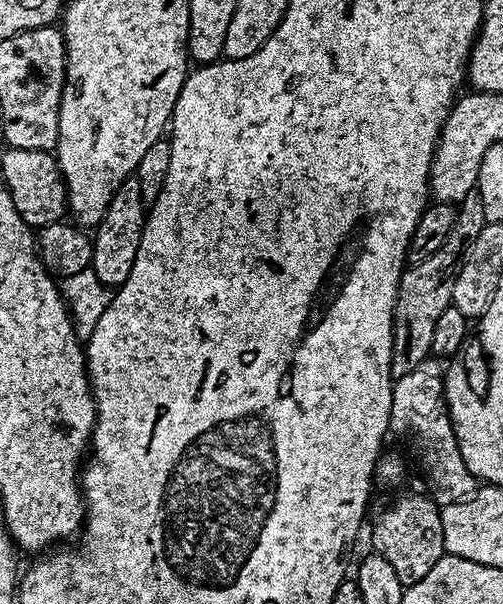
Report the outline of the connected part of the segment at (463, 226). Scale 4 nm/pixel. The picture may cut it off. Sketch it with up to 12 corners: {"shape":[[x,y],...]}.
{"shape":[[478,190],[445,245],[411,263],[395,298],[391,370],[431,355],[463,254],[487,222]]}

